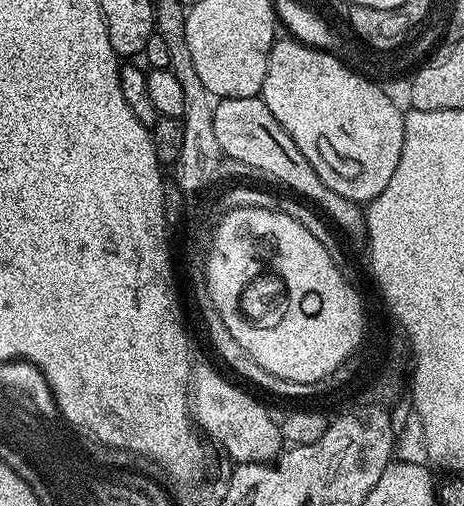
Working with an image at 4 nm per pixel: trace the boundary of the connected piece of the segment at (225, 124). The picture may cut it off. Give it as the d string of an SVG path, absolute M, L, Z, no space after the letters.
M259 97L220 100L215 106L215 138L219 140L219 149L226 160L234 159L235 162L290 187L293 190L290 192L296 193L302 200L320 209L343 230L364 232L365 212L362 204L352 203L347 197L339 197L339 193L327 189L327 185L319 181L319 173L311 169L311 161L303 157L299 145L291 141L287 129L283 129L283 125L275 121L271 109L267 109L267 105Z

